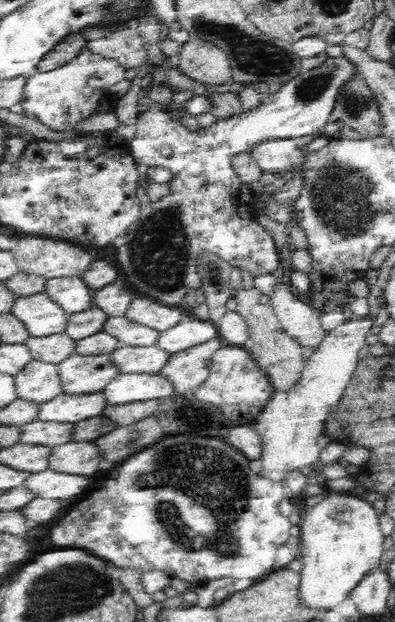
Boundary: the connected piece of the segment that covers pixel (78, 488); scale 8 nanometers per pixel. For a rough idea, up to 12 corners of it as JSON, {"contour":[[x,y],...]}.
{"contour":[[48,469],[24,485],[37,497],[67,502],[88,490],[88,476]]}

